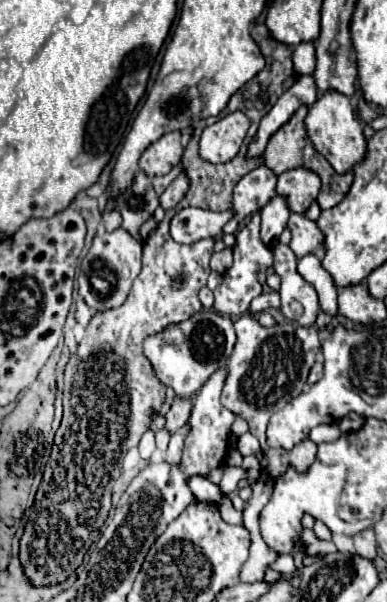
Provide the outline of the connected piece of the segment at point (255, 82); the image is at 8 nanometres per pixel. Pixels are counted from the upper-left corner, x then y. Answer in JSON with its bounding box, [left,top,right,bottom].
[19,22,299,586]

